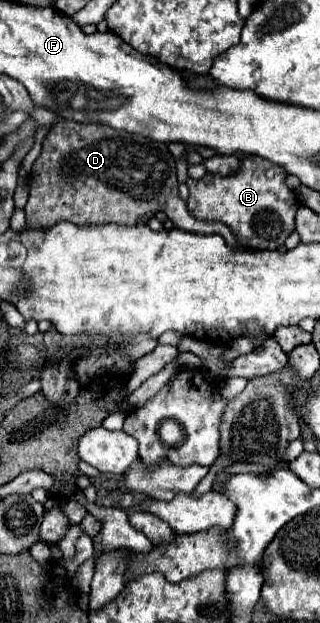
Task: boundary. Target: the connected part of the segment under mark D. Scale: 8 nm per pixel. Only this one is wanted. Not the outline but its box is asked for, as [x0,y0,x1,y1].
[25,120,241,248]

